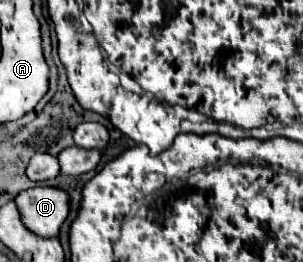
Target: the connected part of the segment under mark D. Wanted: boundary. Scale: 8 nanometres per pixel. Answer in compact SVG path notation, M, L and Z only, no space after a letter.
M34 185L34 187L26 189L26 191L22 191L16 197L16 205L18 205L20 213L22 213L24 225L30 231L34 231L36 235L42 235L42 237L58 235L62 223L70 215L70 195L64 189L58 189L58 187L52 187L52 185Z

